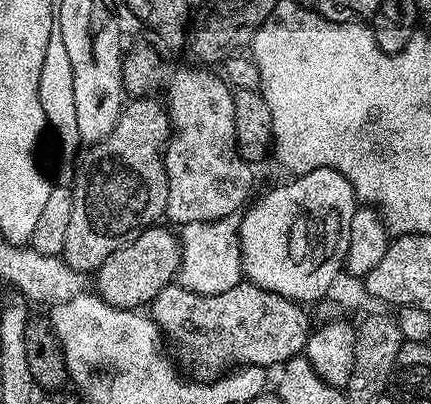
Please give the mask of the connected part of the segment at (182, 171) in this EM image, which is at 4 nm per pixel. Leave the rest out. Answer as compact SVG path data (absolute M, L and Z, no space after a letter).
M137 46L133 51L124 55L121 63L121 84L126 91L130 90L130 95L145 96L150 92L157 92L160 86L165 86L165 98L163 97L163 105L169 112L169 125L171 133L168 142L165 144L165 171L167 172L167 204L165 205L165 212L168 221L177 222L178 227L186 226L192 222L214 222L220 218L226 218L232 214L237 214L250 201L249 189L253 186L253 170L254 167L250 163L244 162L237 151L237 141L235 140L235 104L233 103L234 91L231 89L228 82L220 73L208 74L208 69L199 68L203 70L176 70L173 66L168 66L155 51L149 46Z

